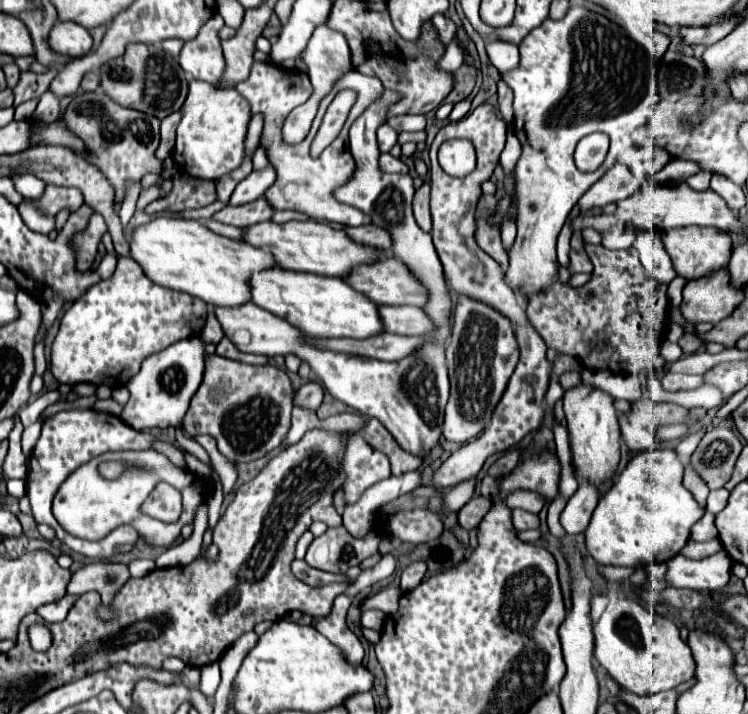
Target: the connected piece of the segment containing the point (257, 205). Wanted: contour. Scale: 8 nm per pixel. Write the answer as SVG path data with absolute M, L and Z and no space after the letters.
M262 197L260 201L252 201L252 203L240 205L240 207L226 205L218 213L214 213L212 219L220 221L220 223L226 223L226 225L236 225L236 227L246 229L248 225L256 225L256 223L268 221L270 215L272 215L272 207Z

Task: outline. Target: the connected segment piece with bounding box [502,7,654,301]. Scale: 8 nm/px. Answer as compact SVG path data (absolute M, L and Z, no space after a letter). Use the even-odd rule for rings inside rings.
M570 7L568 13L560 21L546 19L538 29L528 33L520 43L518 67L502 73L502 81L514 91L512 131L522 143L522 155L514 167L518 235L516 235L514 245L508 249L510 267L508 267L506 279L510 281L510 287L514 289L514 293L526 297L528 301L534 295L548 291L558 279L556 239L572 207L616 163L616 157L622 149L622 143L618 141L624 135L628 135L632 129L644 125L650 119L654 107L644 103L644 97L648 95L648 89L652 83L652 67L654 67L654 61L648 55L648 51L640 43L636 43L626 33L626 29L622 29L618 23L610 21L604 15L588 11L586 7ZM594 131L606 133L612 145L600 169L596 169L594 173L580 173L574 165L572 155L574 155L576 143L584 135L594 133Z

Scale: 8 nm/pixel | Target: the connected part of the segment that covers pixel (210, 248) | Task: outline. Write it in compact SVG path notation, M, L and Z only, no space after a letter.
M156 217L148 225L138 227L130 237L130 255L142 265L144 273L158 285L184 291L192 297L202 299L212 307L240 307L252 301L252 277L264 269L278 267L278 261L272 253L246 245L244 241L234 241L222 235L216 235L200 221L186 221L186 219L170 219L170 217Z

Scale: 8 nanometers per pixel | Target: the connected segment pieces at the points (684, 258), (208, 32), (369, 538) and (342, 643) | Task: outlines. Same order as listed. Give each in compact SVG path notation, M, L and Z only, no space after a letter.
M688 227L688 229L672 229L662 235L662 243L666 247L666 253L672 259L672 265L680 277L686 281L706 277L718 269L728 267L730 255L732 255L732 241L728 233L720 233L718 229L700 229L700 227Z
M214 15L204 29L200 29L198 37L184 43L180 51L180 67L198 81L206 81L212 87L220 87L224 81L224 53L220 41L220 29L224 21L220 15Z
M344 527L328 529L310 543L306 561L314 569L344 573L346 569L360 565L366 557L378 553L380 541L382 535L378 531L370 531L366 537L356 539Z
M336 597L332 613L320 621L316 621L316 629L330 639L336 647L340 647L344 651L344 655L352 661L352 663L362 663L364 657L364 647L360 643L360 639L348 629L346 625L346 611L352 605L354 597Z

